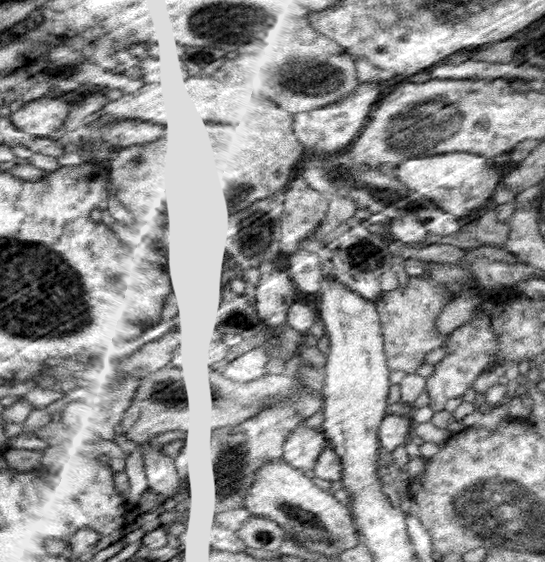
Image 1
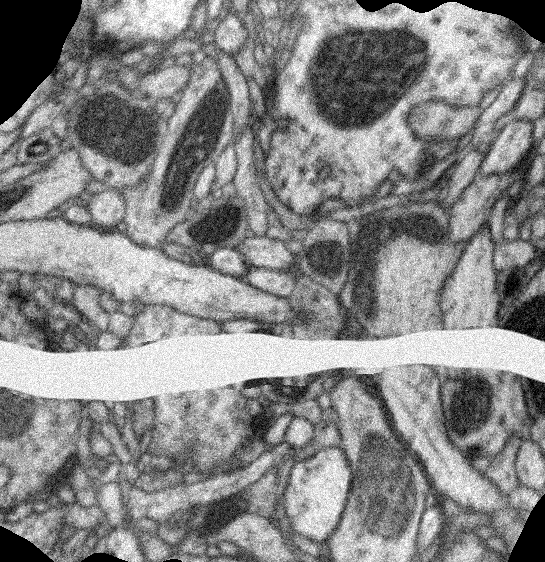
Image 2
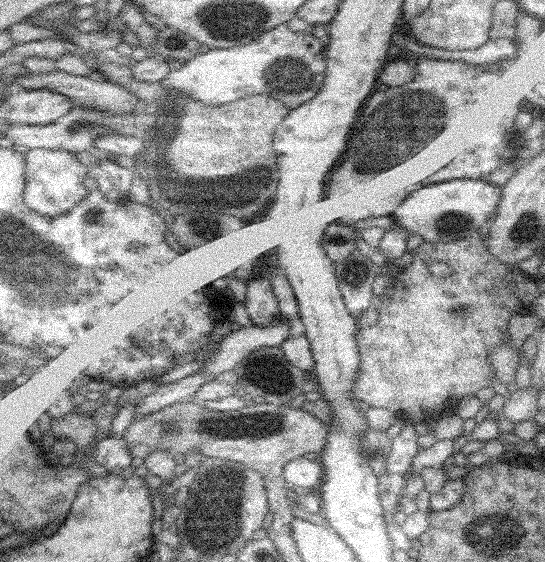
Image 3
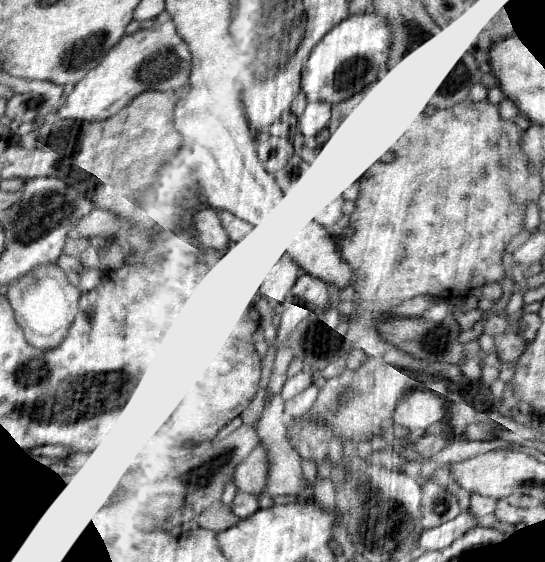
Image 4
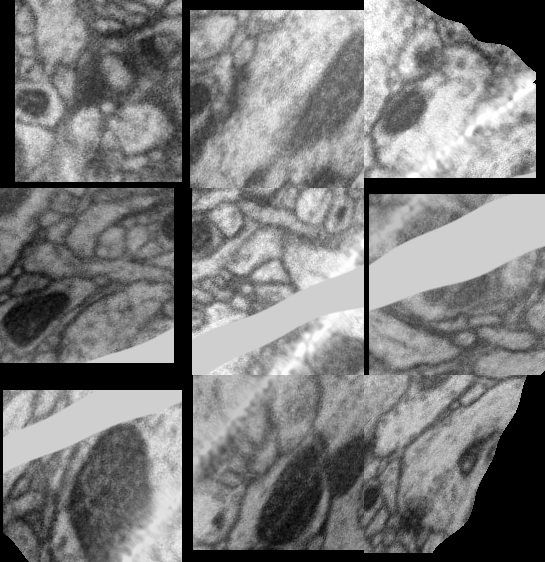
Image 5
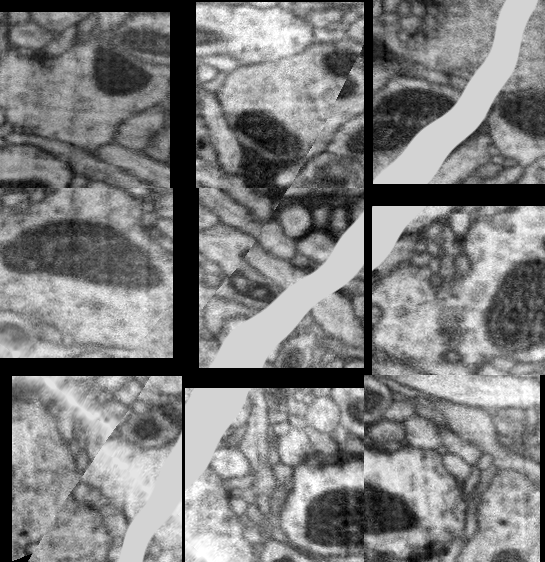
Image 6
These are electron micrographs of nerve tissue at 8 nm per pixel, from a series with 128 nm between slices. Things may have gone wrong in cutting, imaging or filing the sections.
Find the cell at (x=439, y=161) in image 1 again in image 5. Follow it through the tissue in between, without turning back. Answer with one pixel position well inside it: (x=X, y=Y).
(x=422, y=116)

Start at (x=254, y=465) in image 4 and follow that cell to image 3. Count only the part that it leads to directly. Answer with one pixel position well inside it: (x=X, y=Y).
(x=264, y=437)

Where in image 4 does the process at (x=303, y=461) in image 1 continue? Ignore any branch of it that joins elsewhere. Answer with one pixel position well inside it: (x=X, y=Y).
(x=419, y=411)

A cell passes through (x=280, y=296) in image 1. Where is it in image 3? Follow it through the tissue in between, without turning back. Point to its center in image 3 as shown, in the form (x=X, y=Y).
(x=261, y=305)

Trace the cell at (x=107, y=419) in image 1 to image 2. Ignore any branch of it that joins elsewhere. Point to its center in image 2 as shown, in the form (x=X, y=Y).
(x=239, y=101)

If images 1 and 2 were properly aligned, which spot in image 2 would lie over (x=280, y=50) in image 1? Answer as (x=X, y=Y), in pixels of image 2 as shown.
(x=497, y=394)

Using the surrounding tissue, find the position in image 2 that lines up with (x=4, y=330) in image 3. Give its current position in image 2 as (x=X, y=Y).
(x=329, y=15)

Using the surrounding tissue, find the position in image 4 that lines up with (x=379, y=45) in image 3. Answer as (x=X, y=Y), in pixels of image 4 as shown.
(x=220, y=0)

